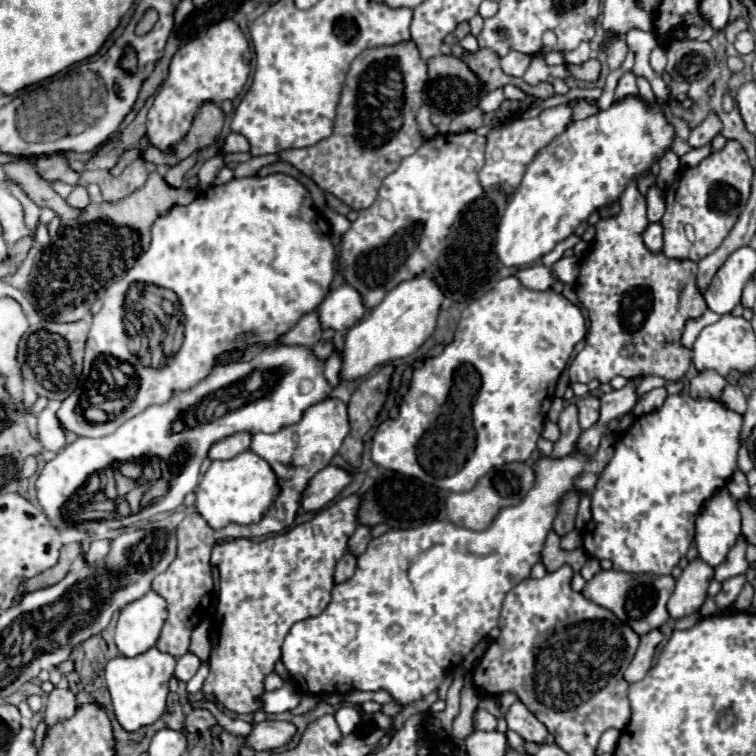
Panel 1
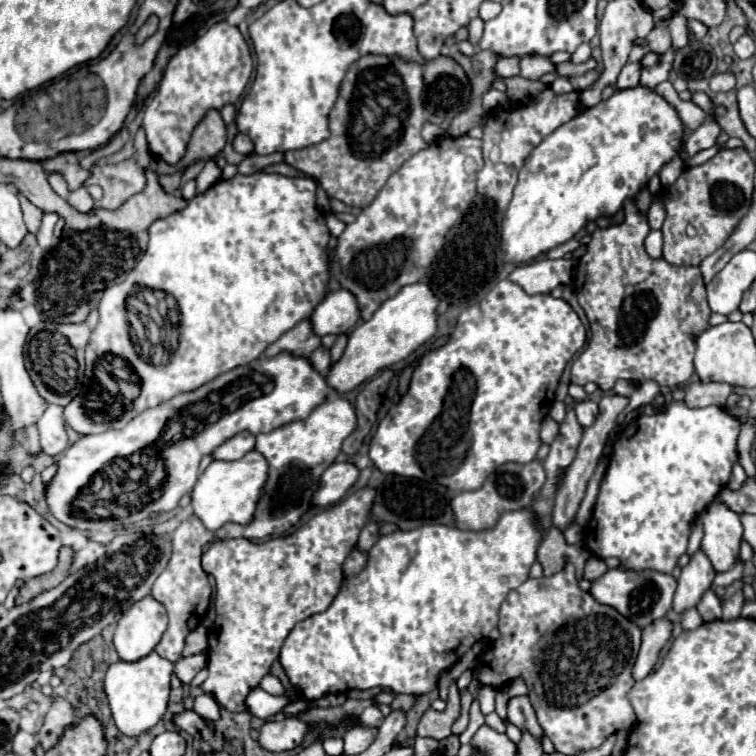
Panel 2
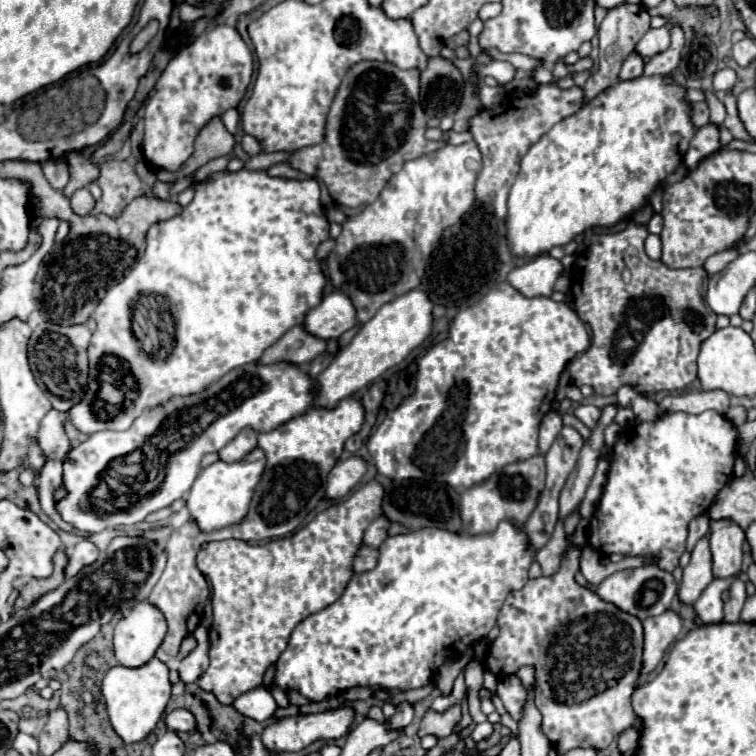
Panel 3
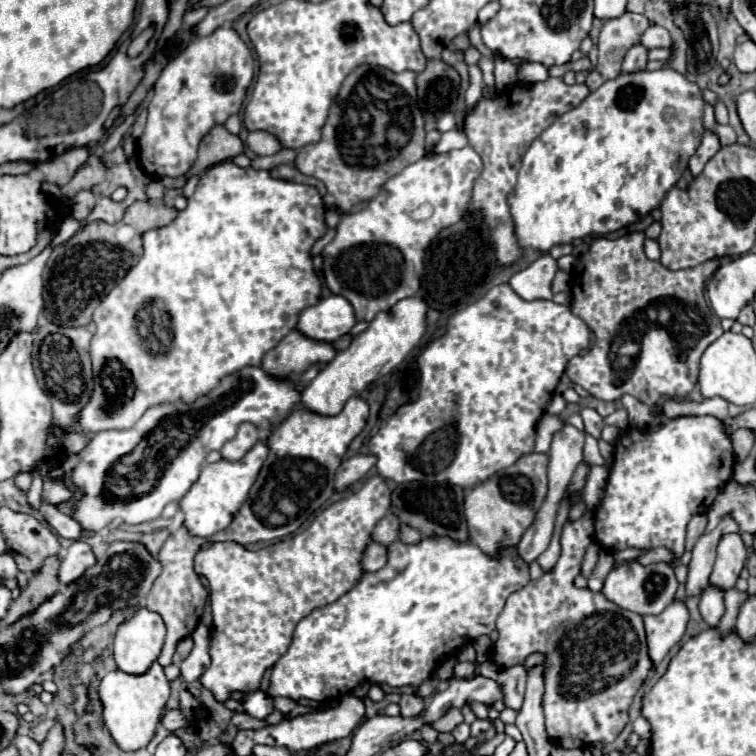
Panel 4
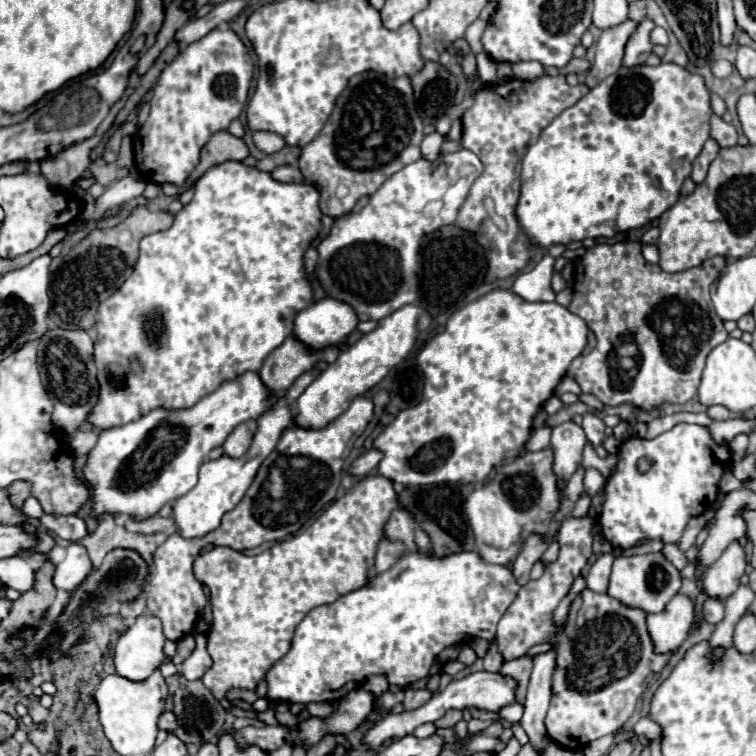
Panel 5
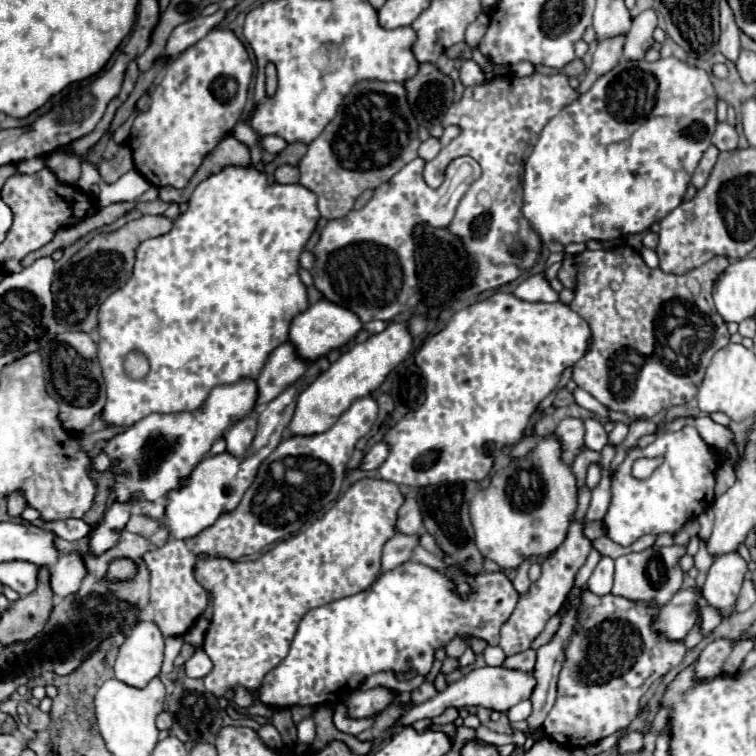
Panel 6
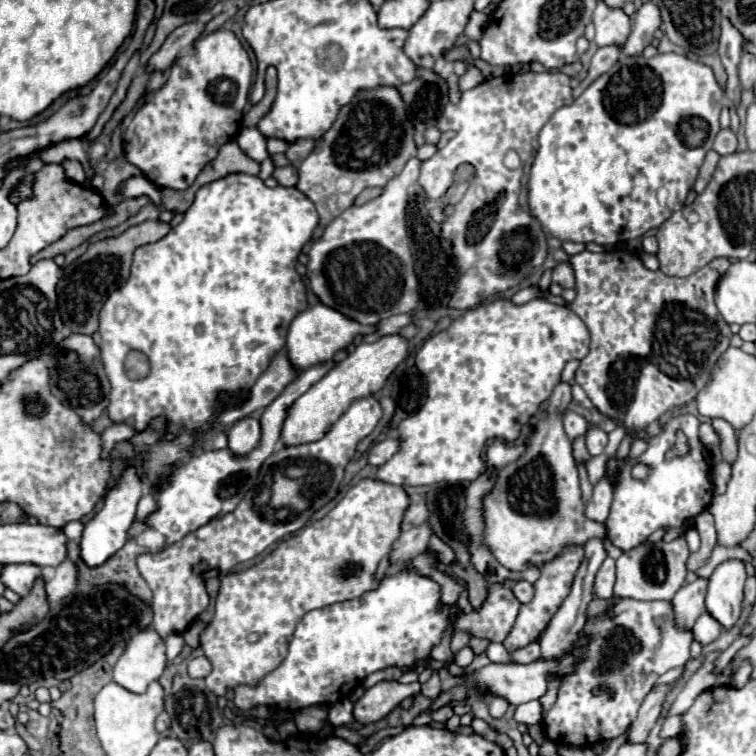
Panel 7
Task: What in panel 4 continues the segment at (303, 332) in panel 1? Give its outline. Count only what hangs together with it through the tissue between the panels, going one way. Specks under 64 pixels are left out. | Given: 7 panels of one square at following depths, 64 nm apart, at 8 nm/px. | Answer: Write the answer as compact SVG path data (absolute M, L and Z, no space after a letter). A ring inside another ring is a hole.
M298 330L288 332L276 348L268 350L262 358L262 368L280 378L294 378L314 362L330 362L336 350L328 342L312 340Z

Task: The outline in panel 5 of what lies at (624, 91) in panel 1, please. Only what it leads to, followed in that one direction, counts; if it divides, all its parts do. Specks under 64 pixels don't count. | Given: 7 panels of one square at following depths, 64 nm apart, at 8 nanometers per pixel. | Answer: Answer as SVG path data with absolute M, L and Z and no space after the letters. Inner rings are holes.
M650 18L640 20L638 30L626 44L624 52L624 66L636 66L636 64L646 64L646 58L652 52L652 42L650 42L650 30L654 28L654 22Z

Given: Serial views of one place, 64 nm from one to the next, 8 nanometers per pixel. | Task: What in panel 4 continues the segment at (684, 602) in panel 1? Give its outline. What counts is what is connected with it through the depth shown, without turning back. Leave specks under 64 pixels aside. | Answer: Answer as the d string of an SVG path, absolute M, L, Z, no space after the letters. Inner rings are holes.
M724 518L712 532L700 536L692 550L692 560L688 564L688 578L686 578L686 596L700 596L702 590L710 584L710 572L716 560L716 544L722 534L738 532L738 524L732 518Z

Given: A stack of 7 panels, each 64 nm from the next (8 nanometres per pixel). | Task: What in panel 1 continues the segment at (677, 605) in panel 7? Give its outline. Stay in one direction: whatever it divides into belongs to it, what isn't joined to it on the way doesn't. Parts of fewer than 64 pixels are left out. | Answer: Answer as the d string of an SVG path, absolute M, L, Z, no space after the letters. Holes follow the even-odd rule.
M652 630L640 638L640 646L636 650L636 656L632 658L630 666L624 672L624 680L628 680L628 684L642 680L646 676L646 672L652 668L652 654L654 654L654 648L660 640L662 640L660 630Z

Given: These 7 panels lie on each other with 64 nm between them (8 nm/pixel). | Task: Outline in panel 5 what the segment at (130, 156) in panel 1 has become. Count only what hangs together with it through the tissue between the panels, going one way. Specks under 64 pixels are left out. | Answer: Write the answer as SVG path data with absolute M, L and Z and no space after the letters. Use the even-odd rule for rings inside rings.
M220 130L220 132L212 134L212 138L208 140L208 144L202 148L202 152L200 152L200 164L194 168L194 172L190 174L190 178L186 180L186 184L180 190L174 184L164 184L162 190L164 190L164 194L180 194L190 184L194 184L208 168L212 168L216 164L222 164L226 160L238 160L240 162L246 156L248 156L248 146L244 144L244 140L232 136L228 130Z

